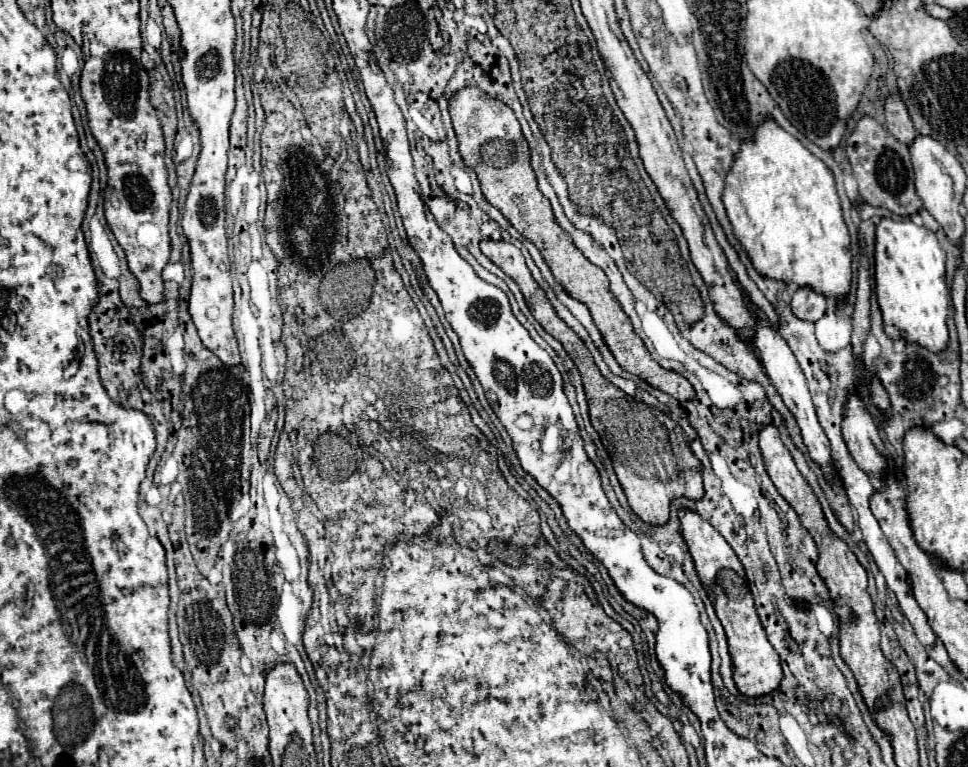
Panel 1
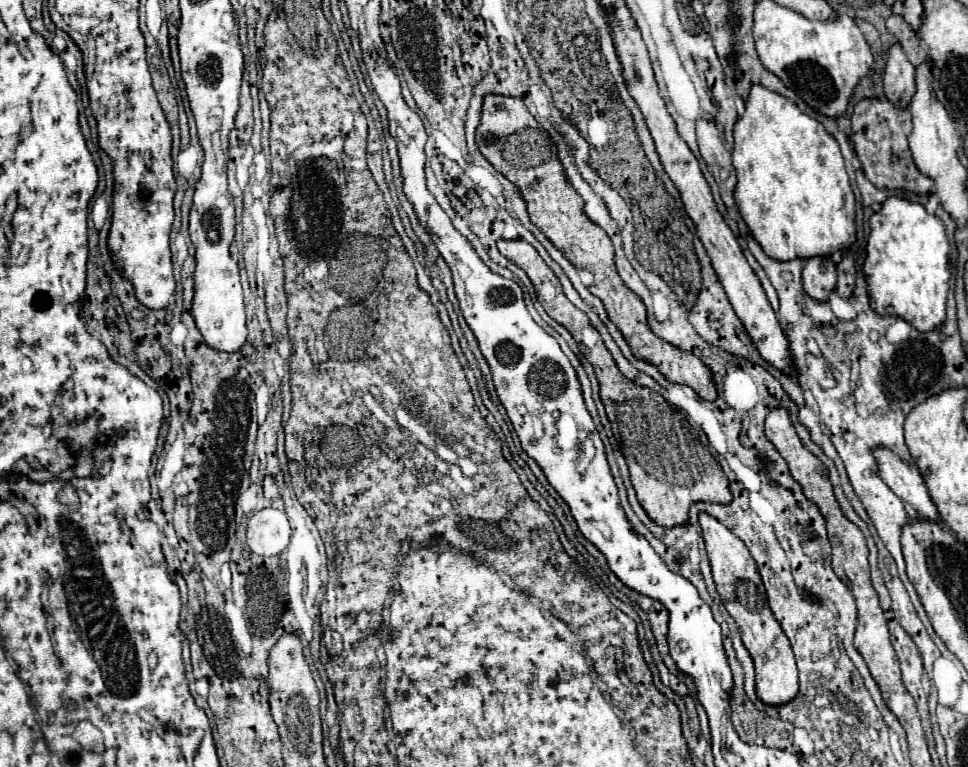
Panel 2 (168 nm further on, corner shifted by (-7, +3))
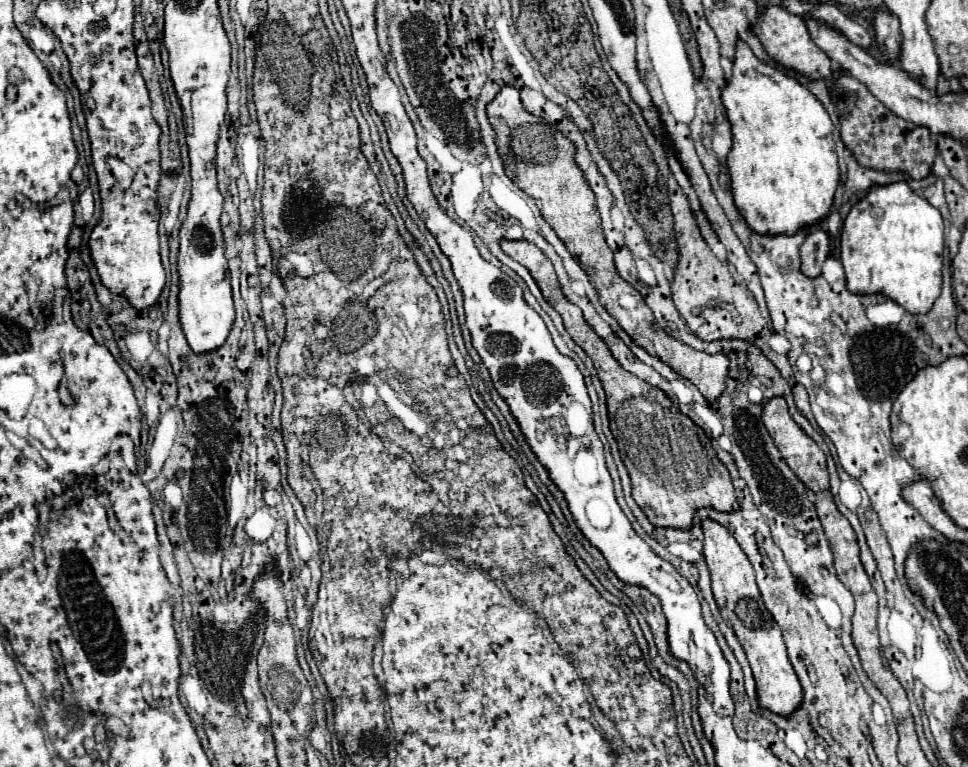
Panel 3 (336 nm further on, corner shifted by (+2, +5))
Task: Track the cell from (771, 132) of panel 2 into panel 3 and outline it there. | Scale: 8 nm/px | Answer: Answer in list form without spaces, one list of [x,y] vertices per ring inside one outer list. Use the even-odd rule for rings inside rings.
[[[739,40],[733,58],[733,76],[723,86],[723,104],[733,126],[733,148],[729,152],[729,174],[733,200],[747,226],[759,234],[795,234],[801,226],[813,226],[829,214],[839,182],[837,152],[833,142],[833,122],[825,106],[797,78],[759,60],[753,50]]]

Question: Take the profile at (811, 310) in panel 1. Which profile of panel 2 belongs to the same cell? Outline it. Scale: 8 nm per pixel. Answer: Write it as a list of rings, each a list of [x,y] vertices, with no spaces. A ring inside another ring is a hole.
[[[810,258],[802,270],[802,282],[806,294],[814,302],[826,302],[836,288],[836,266],[830,258]]]

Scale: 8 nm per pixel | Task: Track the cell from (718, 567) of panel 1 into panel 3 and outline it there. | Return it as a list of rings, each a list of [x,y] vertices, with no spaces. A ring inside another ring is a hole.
[[[707,518],[703,520],[703,532],[705,532],[703,554],[711,570],[713,596],[721,610],[721,618],[733,628],[753,668],[753,676],[757,682],[757,694],[759,694],[759,706],[779,716],[791,716],[795,708],[803,704],[803,688],[789,662],[785,642],[781,638],[781,630],[761,600],[753,566],[725,526]]]

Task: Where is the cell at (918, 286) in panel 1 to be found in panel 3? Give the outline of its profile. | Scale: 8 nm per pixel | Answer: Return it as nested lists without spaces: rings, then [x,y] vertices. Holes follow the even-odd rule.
[[[893,182],[893,184],[875,184],[869,188],[867,196],[863,200],[859,200],[851,212],[847,214],[845,218],[845,224],[843,224],[843,232],[841,232],[841,262],[845,266],[845,278],[847,278],[847,288],[855,294],[883,294],[891,300],[895,300],[897,304],[901,304],[907,312],[911,314],[925,314],[931,310],[933,302],[937,300],[937,296],[941,294],[941,252],[943,252],[943,220],[941,220],[941,214],[935,206],[931,206],[925,198],[917,196],[907,182]]]

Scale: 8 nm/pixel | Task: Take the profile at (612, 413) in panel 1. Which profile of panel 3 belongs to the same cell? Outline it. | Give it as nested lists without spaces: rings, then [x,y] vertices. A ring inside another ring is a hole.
[[[501,240],[501,248],[531,272],[545,300],[563,316],[571,338],[593,358],[607,394],[611,432],[619,444],[623,464],[631,476],[633,498],[647,514],[649,522],[653,526],[689,530],[699,508],[733,512],[737,496],[729,470],[717,458],[711,446],[711,438],[703,432],[703,428],[697,428],[685,414],[681,414],[681,410],[667,398],[663,390],[653,388],[651,384],[621,368],[621,364],[613,358],[607,344],[595,334],[595,330],[587,322],[583,324],[581,308],[565,298],[551,260],[535,244],[527,240]]]

